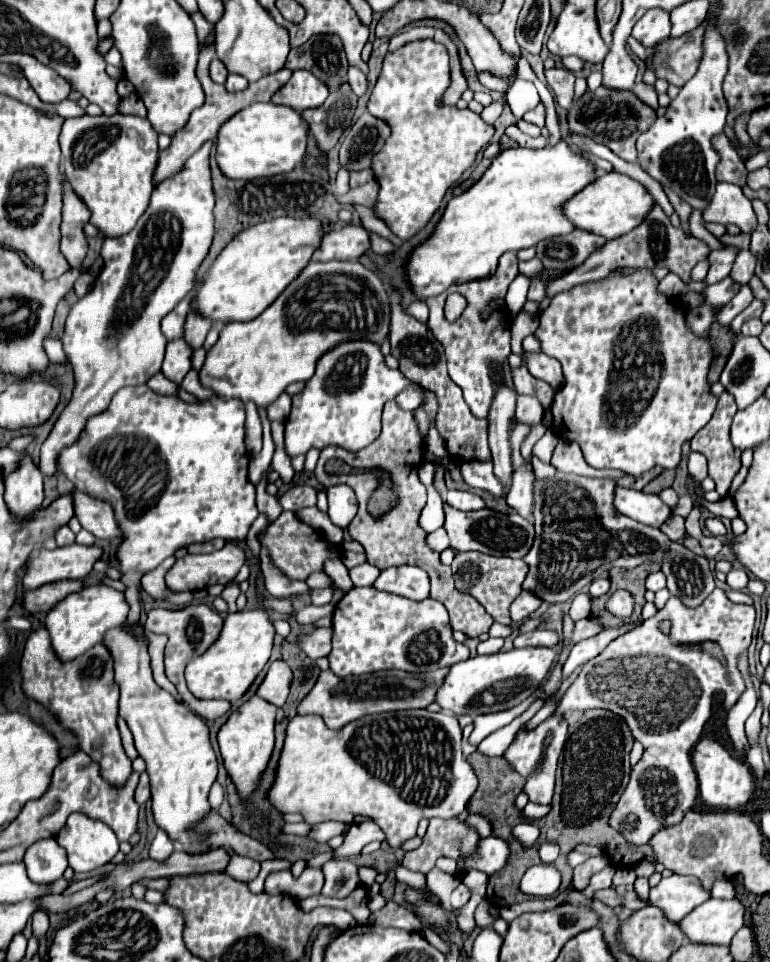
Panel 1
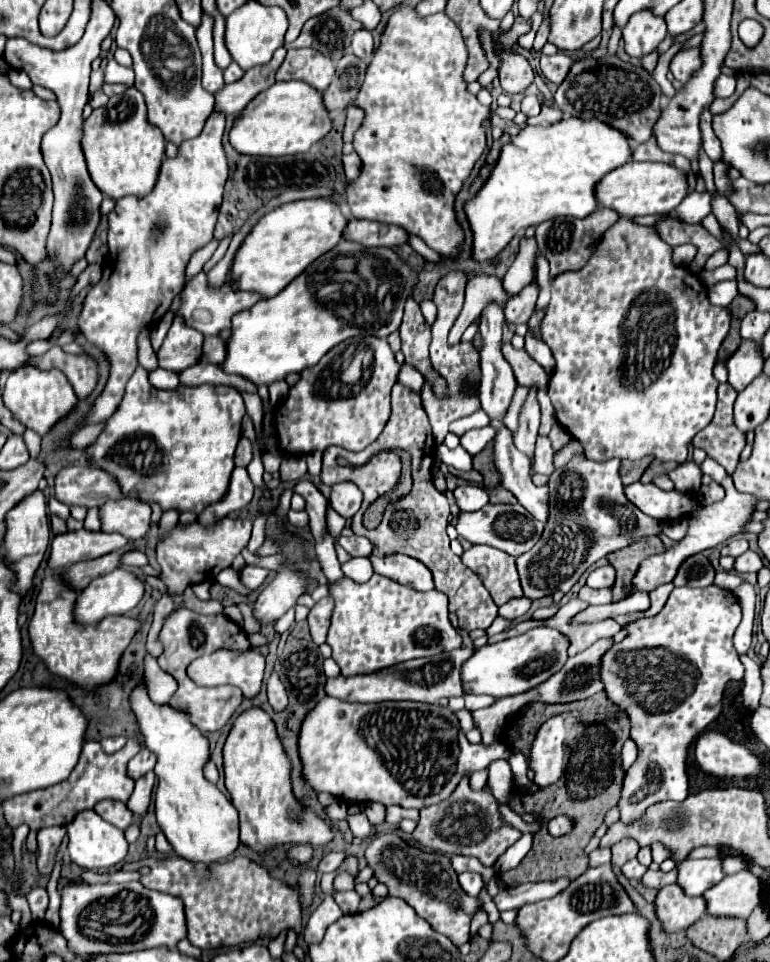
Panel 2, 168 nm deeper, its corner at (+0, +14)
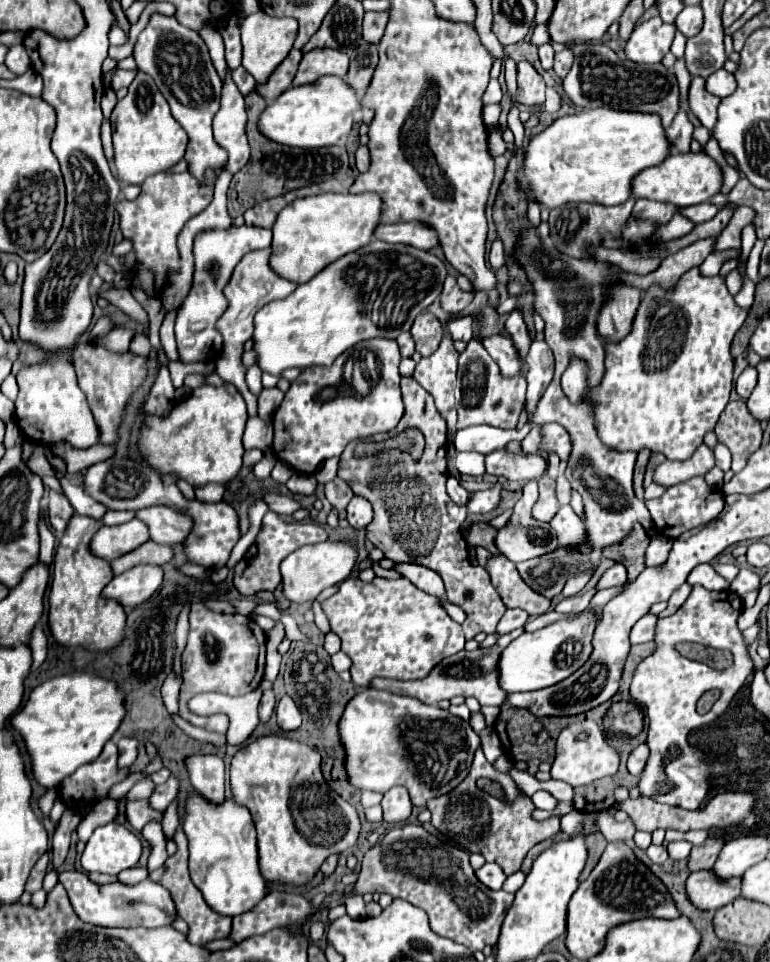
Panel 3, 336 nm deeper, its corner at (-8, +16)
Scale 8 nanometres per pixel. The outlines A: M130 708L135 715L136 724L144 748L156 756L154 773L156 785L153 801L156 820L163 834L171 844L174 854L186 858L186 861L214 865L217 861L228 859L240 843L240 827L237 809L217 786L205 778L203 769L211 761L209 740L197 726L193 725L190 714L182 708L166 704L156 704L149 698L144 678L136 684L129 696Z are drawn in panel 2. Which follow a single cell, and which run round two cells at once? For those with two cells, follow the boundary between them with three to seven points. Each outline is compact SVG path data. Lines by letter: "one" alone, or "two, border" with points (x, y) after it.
A: one

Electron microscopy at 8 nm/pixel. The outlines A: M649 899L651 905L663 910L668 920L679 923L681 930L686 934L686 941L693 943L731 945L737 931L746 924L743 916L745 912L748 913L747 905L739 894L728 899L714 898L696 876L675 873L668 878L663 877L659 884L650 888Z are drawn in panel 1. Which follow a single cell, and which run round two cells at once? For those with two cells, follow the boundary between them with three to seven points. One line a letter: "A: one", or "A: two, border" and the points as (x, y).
A: two, border (712, 897), (697, 905), (677, 922)

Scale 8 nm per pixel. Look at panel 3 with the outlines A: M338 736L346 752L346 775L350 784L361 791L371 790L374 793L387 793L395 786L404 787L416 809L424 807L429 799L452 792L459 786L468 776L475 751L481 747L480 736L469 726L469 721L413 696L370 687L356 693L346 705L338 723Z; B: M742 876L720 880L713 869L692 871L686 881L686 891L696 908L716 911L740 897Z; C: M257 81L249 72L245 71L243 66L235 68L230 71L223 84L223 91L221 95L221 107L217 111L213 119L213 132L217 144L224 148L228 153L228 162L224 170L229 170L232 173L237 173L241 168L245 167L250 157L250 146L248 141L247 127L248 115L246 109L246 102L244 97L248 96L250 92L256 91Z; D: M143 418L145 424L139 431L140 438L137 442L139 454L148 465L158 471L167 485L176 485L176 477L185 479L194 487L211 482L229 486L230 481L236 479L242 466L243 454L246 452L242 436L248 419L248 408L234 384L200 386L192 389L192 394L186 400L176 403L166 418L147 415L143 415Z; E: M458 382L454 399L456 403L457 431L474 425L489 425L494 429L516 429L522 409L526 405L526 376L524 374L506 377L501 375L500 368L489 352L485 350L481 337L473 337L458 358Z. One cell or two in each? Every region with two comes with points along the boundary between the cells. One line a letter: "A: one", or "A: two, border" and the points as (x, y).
A: one
B: one
C: two, border (229, 74), (235, 86), (244, 96)
D: one
E: one

